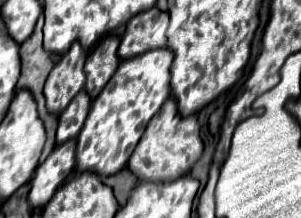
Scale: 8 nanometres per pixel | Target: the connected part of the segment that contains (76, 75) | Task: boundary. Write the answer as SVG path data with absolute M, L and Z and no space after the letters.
M75 42L67 54L61 56L61 60L51 70L47 82L45 82L45 98L47 98L47 110L53 114L61 114L73 96L83 88L85 84L85 52Z

